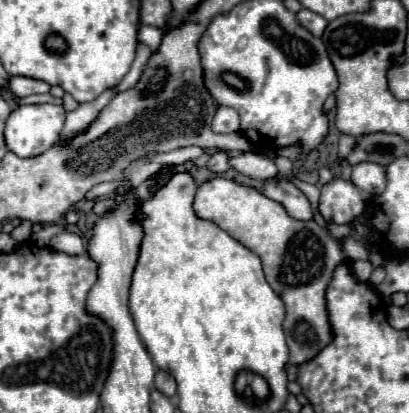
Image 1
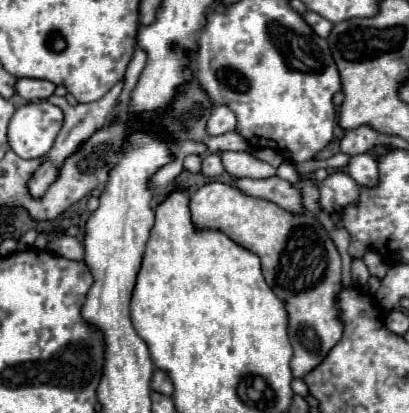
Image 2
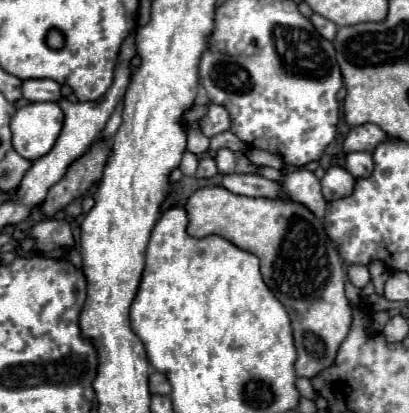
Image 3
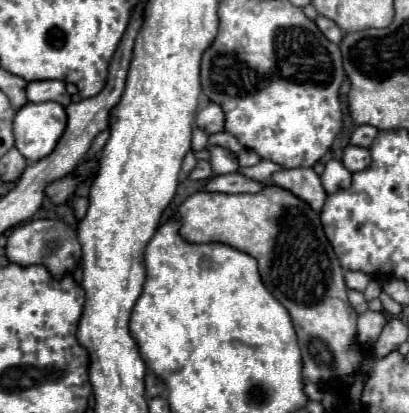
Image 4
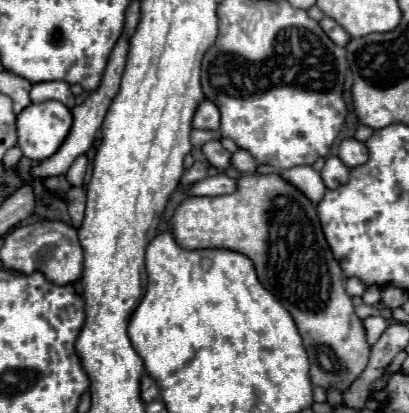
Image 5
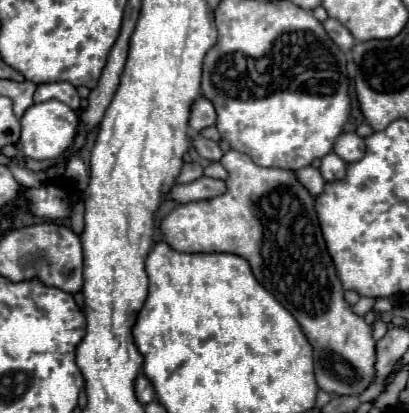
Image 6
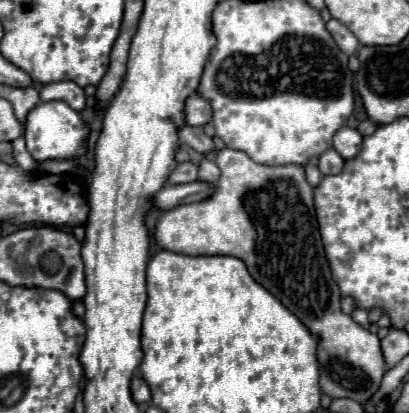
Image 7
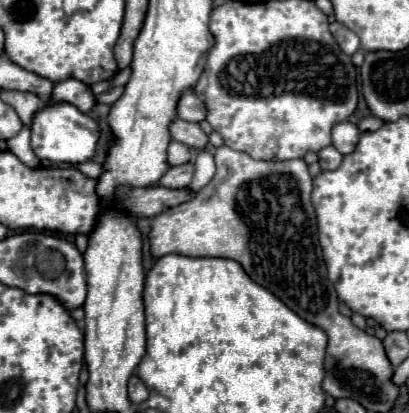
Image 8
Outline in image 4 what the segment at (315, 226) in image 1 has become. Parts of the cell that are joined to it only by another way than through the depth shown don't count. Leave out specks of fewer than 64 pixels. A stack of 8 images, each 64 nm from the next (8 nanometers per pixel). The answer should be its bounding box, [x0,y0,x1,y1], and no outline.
[180,184,364,384]

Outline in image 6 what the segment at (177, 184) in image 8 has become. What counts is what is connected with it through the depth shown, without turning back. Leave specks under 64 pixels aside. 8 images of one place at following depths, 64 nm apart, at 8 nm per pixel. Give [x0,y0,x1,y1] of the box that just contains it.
[176,162,204,184]

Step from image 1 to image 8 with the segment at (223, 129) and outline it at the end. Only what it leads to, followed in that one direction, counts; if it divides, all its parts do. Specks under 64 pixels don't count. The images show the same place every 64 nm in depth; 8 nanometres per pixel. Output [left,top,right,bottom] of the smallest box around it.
[176,90,206,122]

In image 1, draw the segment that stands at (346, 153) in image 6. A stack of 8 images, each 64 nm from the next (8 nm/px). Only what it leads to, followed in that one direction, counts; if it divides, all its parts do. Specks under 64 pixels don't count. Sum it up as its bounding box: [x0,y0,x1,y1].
[352,162,386,194]

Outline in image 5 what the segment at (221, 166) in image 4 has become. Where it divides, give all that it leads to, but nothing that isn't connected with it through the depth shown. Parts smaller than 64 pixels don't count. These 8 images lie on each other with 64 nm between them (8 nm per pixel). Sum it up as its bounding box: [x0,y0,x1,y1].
[202,142,230,170]

